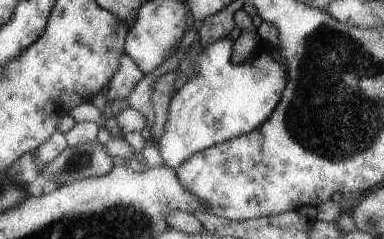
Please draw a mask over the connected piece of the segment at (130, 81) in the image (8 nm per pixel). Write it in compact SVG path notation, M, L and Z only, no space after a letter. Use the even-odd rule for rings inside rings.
M127 54L121 59L119 68L110 80L109 88L105 91L109 102L127 98L144 75L144 72Z

